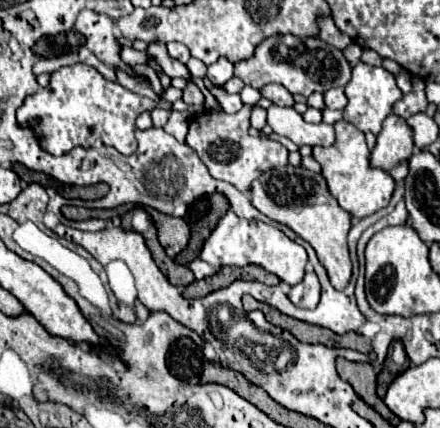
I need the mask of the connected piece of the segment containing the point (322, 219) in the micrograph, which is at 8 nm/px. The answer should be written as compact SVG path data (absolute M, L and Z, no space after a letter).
M285 165L283 169L271 169L263 173L251 185L251 203L269 219L287 225L303 241L307 241L327 269L331 285L337 291L345 291L351 279L351 257L347 247L347 233L351 229L351 215L339 207L337 199L329 193L323 175L317 175L305 167Z

